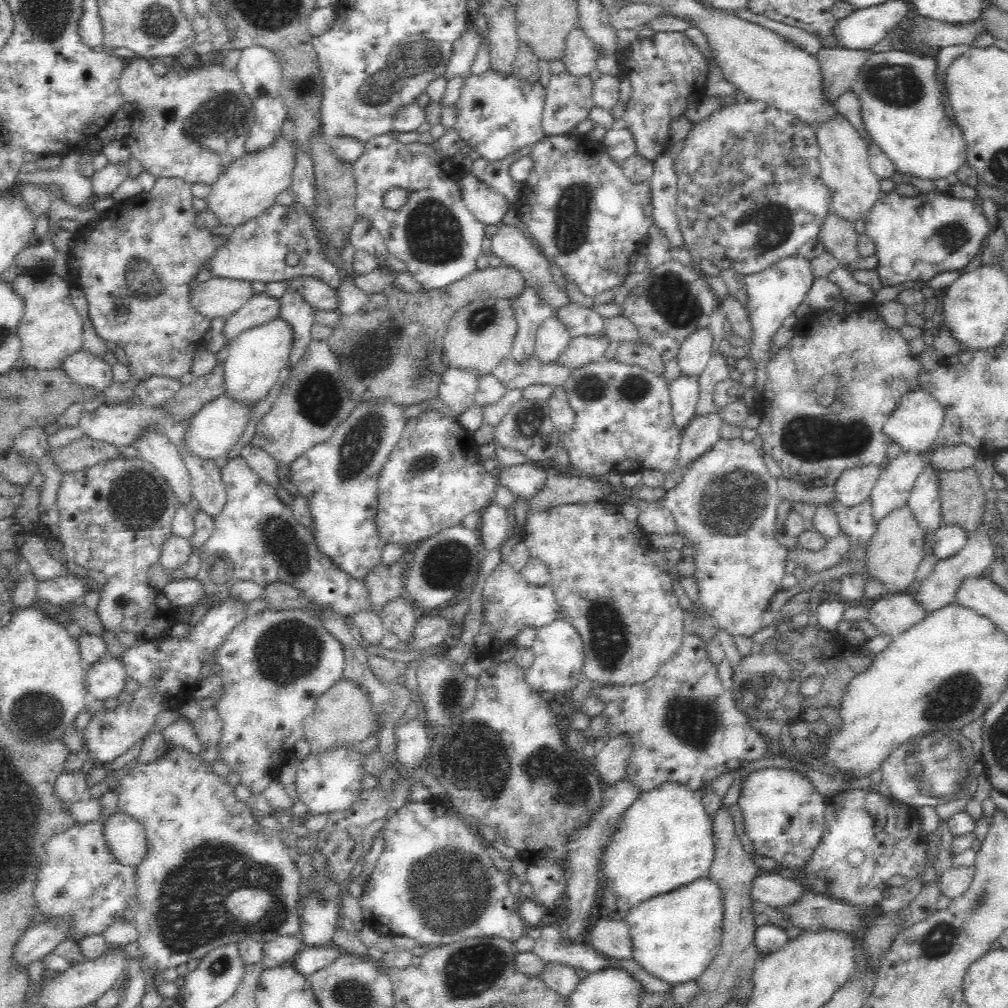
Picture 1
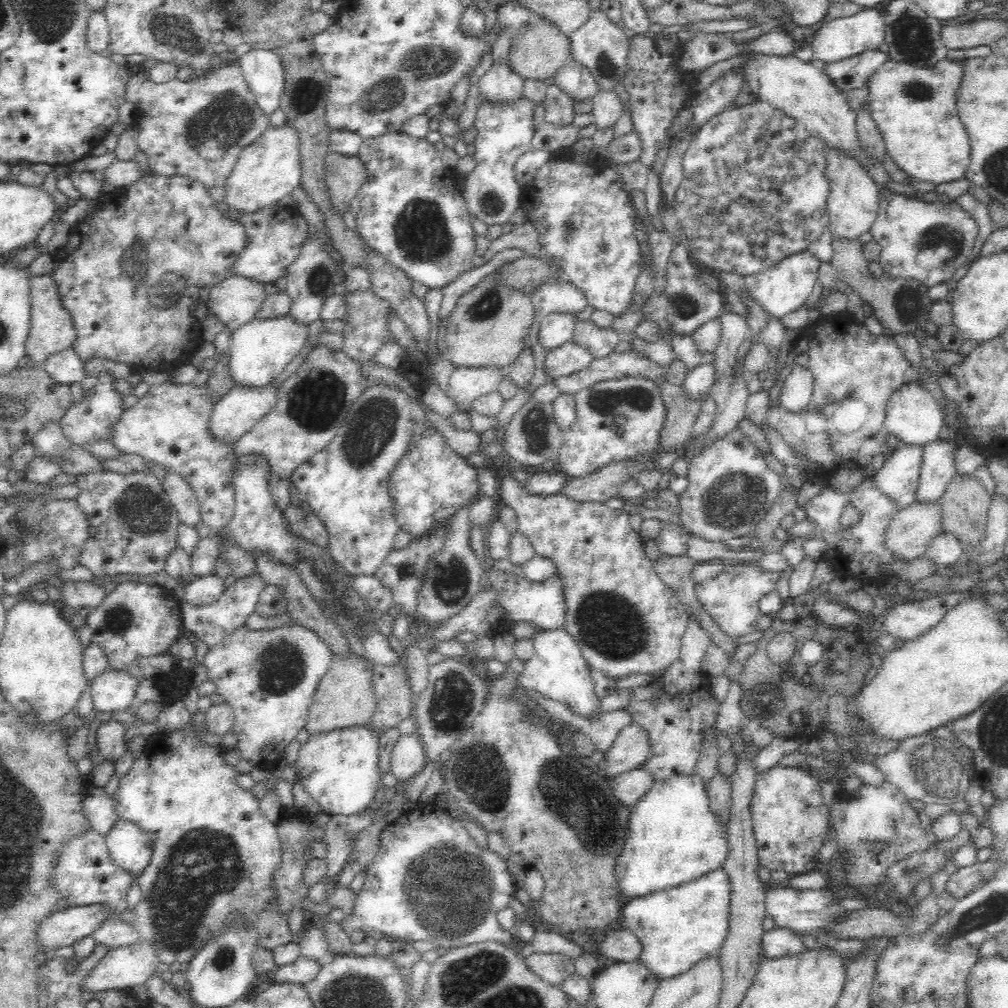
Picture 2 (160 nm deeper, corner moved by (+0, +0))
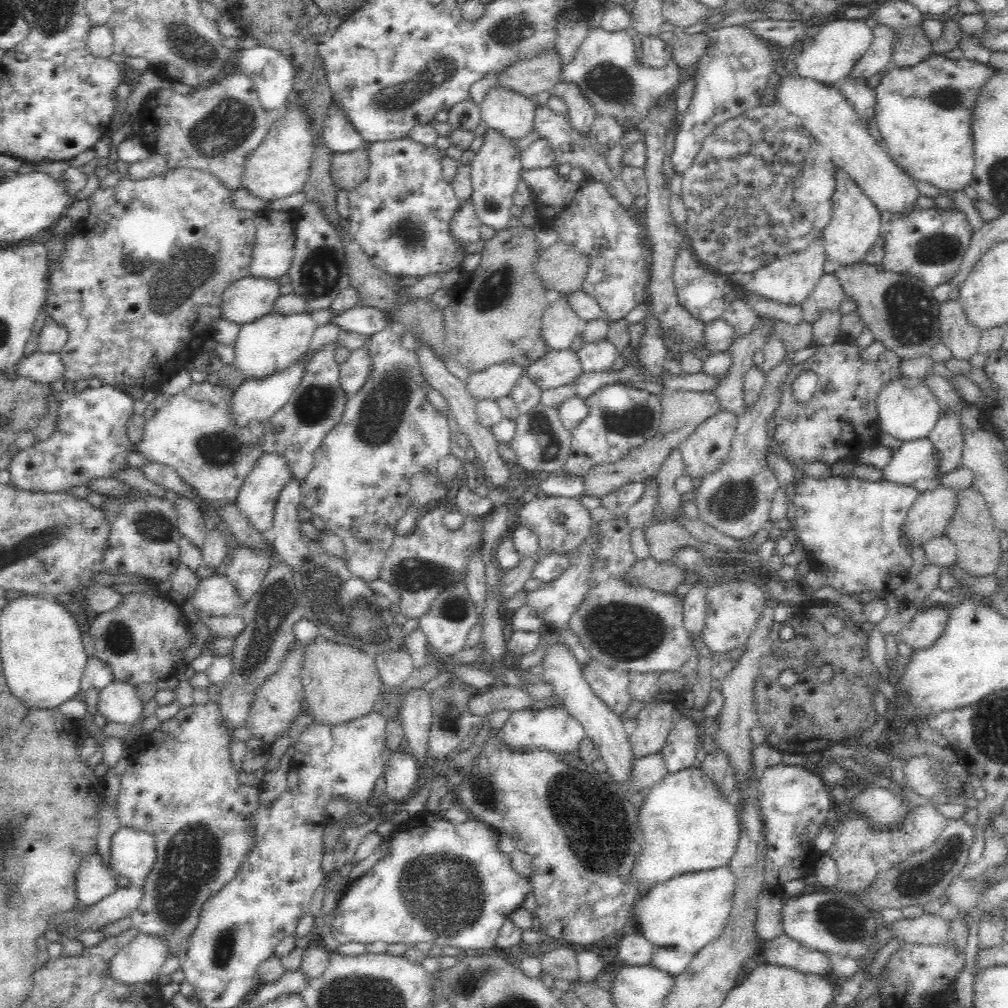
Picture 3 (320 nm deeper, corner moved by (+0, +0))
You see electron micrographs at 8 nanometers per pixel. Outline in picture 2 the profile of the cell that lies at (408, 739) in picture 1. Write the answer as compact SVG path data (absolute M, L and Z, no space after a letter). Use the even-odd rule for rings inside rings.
M413 731L409 734L400 734L391 754L391 773L406 782L411 776L422 772L427 762L419 733Z

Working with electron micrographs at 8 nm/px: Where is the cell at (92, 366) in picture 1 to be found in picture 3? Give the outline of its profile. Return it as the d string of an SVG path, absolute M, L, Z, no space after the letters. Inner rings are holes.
M34 352L25 356L14 372L21 376L30 376L35 382L53 383L65 380L65 371L60 353Z

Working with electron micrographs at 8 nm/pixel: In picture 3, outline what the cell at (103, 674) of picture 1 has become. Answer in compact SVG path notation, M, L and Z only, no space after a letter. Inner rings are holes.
M114 679L98 691L99 713L109 722L129 726L142 712L142 701L136 687L129 682Z

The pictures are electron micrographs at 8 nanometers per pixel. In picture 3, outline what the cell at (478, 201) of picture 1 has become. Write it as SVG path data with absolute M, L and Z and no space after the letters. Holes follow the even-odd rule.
M490 127L483 136L482 147L475 152L474 160L469 165L471 185L473 186L471 205L480 224L485 224L499 231L508 228L508 221L512 218L510 208L514 204L514 194L516 194L518 183L521 180L522 165L520 150L518 150L519 140L510 139L502 131Z

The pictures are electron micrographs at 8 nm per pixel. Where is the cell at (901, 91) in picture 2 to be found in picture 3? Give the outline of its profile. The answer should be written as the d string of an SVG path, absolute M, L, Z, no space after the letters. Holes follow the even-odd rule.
M934 54L916 66L896 67L891 65L882 76L880 84L873 88L875 96L875 120L886 144L886 153L912 179L934 184L938 189L960 191L970 185L975 158L971 135L973 102L993 67L988 63L946 58Z

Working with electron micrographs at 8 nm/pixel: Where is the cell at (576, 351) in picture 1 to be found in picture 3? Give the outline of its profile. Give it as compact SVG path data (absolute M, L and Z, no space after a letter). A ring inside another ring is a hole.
M570 348L566 350L547 351L542 358L538 358L527 367L529 376L543 390L570 385L582 374L582 364L576 352Z

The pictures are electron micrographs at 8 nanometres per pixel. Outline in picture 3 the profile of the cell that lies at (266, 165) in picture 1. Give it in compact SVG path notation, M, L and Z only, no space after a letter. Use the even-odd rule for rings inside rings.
M286 103L283 116L274 117L262 142L246 157L239 186L264 202L290 196L304 188L313 149L313 136L308 117L297 106Z

